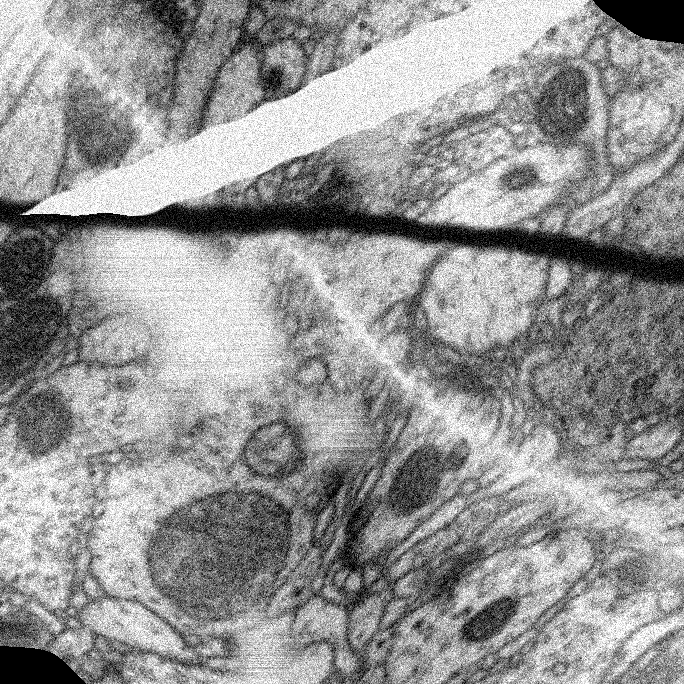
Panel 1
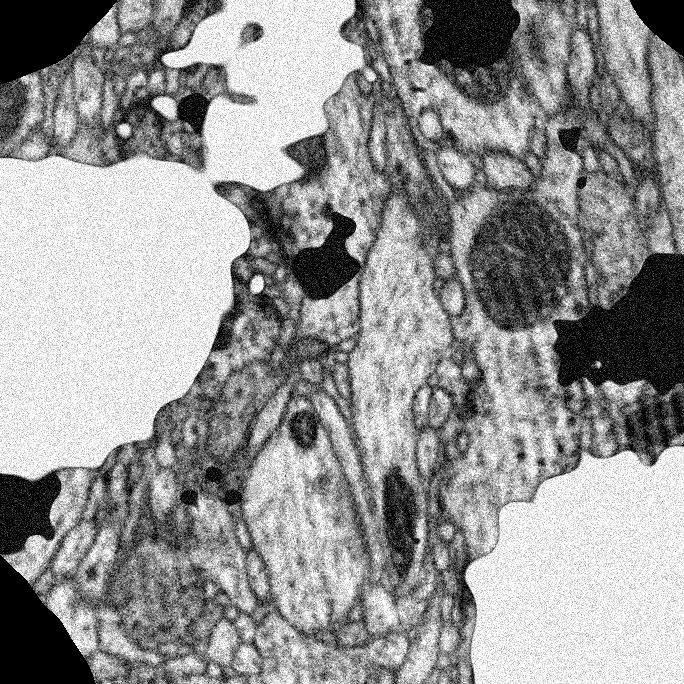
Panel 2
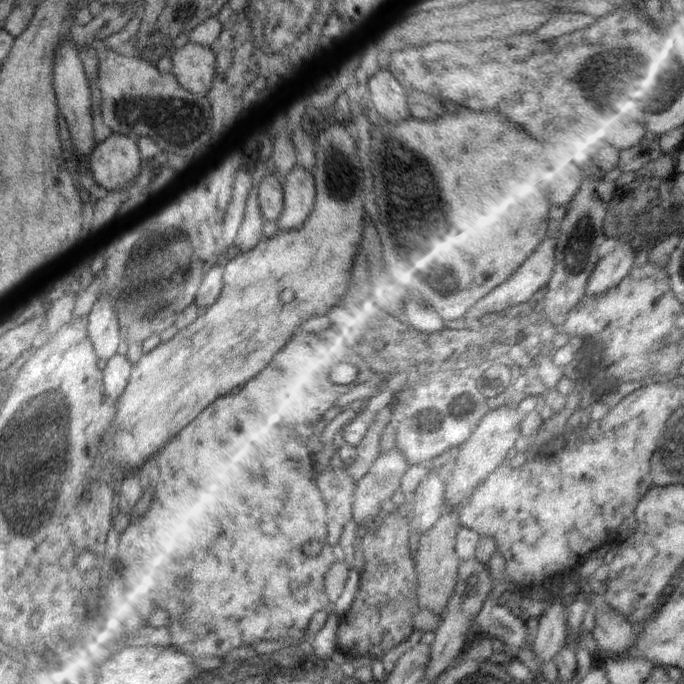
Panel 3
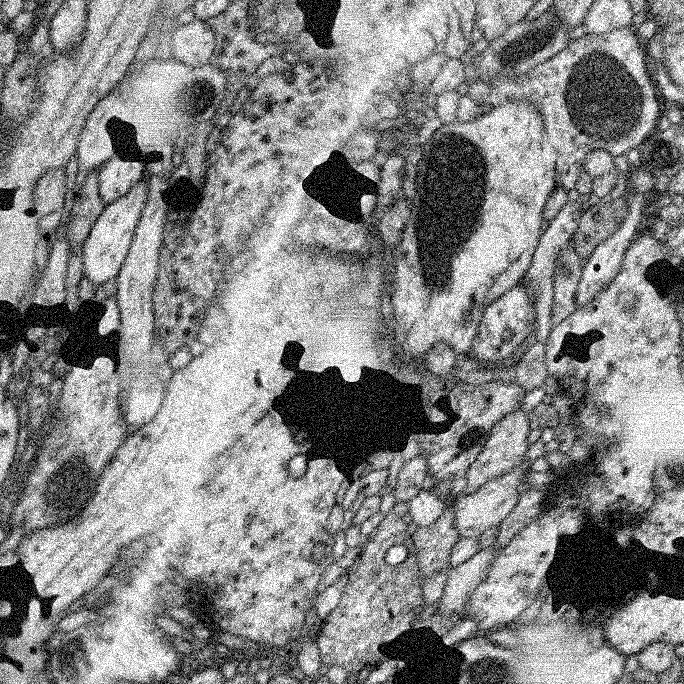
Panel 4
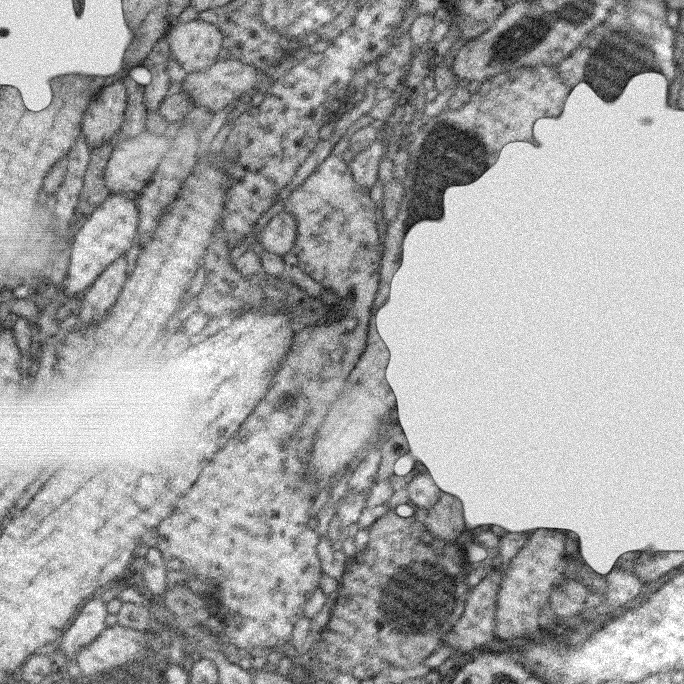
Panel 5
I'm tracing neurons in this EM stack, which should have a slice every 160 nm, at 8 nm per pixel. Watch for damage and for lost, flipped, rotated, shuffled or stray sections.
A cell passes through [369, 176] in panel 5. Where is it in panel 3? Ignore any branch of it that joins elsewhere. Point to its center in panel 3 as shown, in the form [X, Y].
[299, 195]

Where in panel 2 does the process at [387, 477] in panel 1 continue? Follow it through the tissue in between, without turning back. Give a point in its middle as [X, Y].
[236, 326]

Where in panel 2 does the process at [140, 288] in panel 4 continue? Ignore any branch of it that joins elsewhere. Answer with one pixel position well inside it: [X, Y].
[501, 170]

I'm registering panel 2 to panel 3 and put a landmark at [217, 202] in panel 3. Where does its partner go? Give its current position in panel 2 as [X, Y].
[493, 364]

